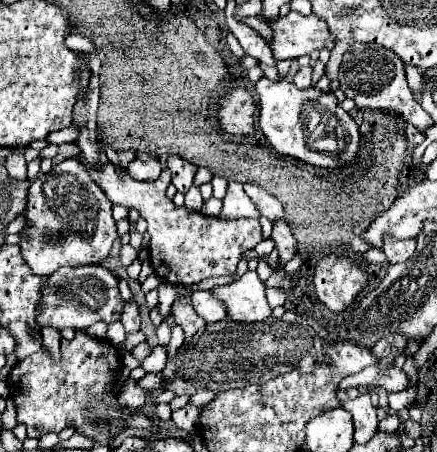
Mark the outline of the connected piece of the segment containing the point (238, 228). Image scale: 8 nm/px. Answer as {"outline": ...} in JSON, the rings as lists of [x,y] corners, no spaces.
{"outline":[[[78,156],[92,180],[104,190],[106,198],[112,204],[122,204],[128,210],[138,210],[140,216],[148,222],[150,234],[150,262],[156,274],[170,284],[192,284],[210,276],[226,276],[236,272],[236,264],[242,258],[242,252],[254,248],[262,242],[260,222],[256,218],[238,218],[238,220],[220,220],[210,218],[188,208],[176,208],[172,200],[166,198],[166,188],[172,182],[170,170],[162,170],[160,178],[154,182],[138,182],[130,178],[126,168],[116,168],[112,162],[92,166],[86,158]]]}

